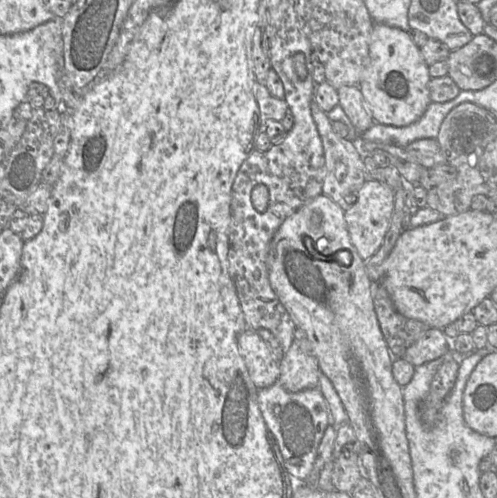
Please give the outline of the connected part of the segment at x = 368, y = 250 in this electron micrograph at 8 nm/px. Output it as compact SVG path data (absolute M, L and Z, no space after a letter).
M368 178L359 189L355 203L344 212L351 242L365 262L379 250L384 241L394 210L394 197L395 191L388 185Z

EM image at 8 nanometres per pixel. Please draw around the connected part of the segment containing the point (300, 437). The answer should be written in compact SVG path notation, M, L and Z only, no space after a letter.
M277 381L258 390L257 402L263 420L273 436L287 472L305 480L313 469L317 449L326 428L332 423L327 402L318 387L291 393Z

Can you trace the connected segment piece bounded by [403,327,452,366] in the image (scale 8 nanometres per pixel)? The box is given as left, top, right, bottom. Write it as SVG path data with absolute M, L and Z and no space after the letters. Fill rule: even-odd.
M429 327L406 349L403 359L414 366L419 366L440 358L450 348L451 340L445 336L443 330Z

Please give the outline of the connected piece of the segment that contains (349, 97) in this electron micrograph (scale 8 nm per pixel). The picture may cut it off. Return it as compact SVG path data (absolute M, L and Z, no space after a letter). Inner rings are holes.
M343 86L338 90L339 104L358 134L367 131L373 118L365 106L363 95L357 86Z

